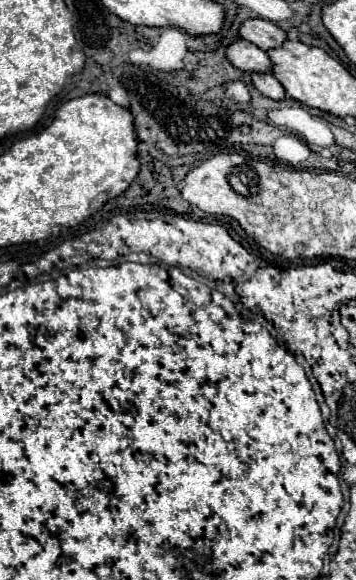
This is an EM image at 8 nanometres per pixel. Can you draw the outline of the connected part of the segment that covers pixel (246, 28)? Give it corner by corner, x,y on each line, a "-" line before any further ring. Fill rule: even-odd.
249,18
239,26
239,36
253,42
255,46
259,46
261,50
269,50
279,46
287,34
285,30
281,30
279,26
275,26
269,20
261,20
261,18

